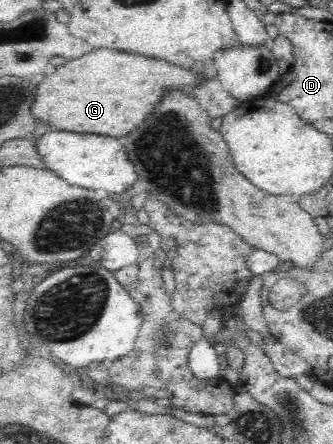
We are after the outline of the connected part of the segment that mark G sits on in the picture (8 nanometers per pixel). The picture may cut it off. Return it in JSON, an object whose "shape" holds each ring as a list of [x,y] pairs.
{"shape":[[[95,48],[55,67],[55,73],[37,85],[31,114],[39,125],[47,123],[62,132],[109,135],[121,139],[137,129],[137,125],[157,109],[167,87],[185,89],[191,94],[197,88],[197,78],[193,72],[169,65],[167,61]]]}

